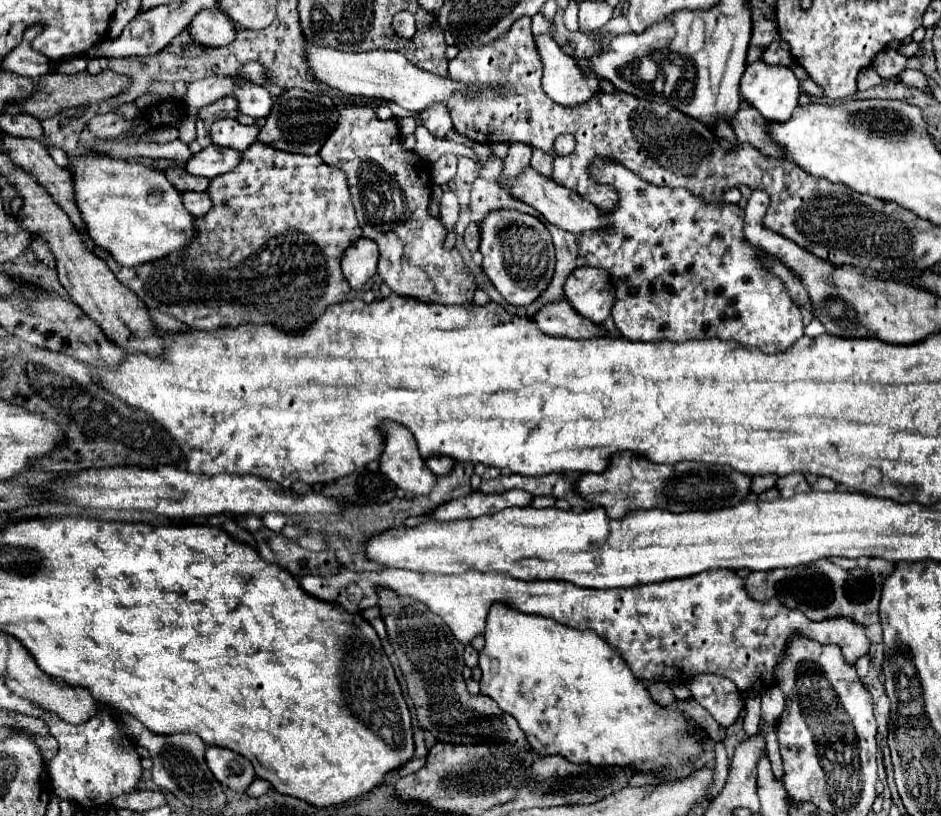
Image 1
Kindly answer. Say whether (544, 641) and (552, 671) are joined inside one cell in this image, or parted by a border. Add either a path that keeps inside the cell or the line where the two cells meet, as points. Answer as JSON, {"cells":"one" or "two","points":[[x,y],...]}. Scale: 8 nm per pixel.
{"cells":"one","points":[[548,657]]}

